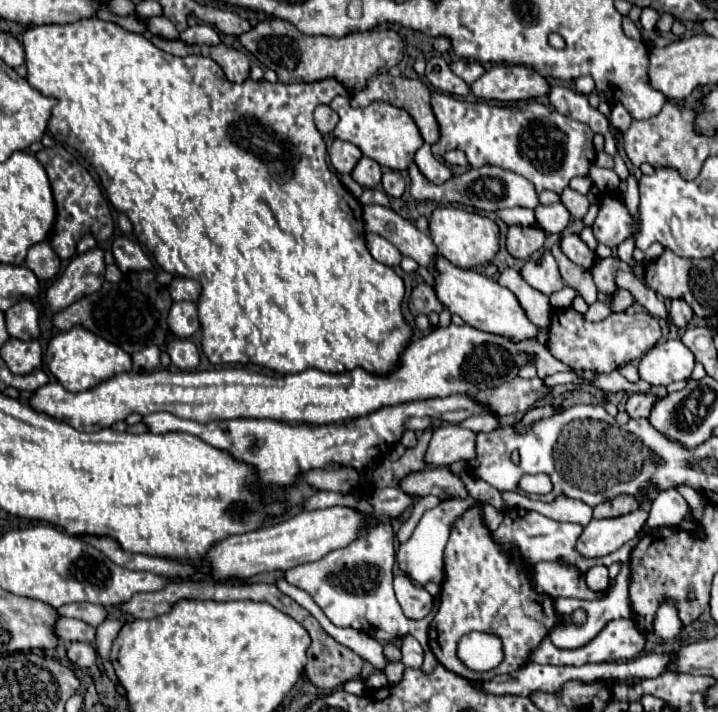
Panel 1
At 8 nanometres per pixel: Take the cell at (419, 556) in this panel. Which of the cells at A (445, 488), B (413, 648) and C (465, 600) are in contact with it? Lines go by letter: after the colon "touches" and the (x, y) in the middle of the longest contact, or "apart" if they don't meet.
A: touches (454, 497)
B: apart
C: touches (451, 532)

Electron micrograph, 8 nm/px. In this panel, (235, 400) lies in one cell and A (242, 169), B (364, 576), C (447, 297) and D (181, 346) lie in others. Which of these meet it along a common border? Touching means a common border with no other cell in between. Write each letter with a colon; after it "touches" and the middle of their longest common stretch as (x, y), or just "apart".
A: touches (350, 370)
B: apart
C: touches (498, 333)
D: touches (184, 370)

